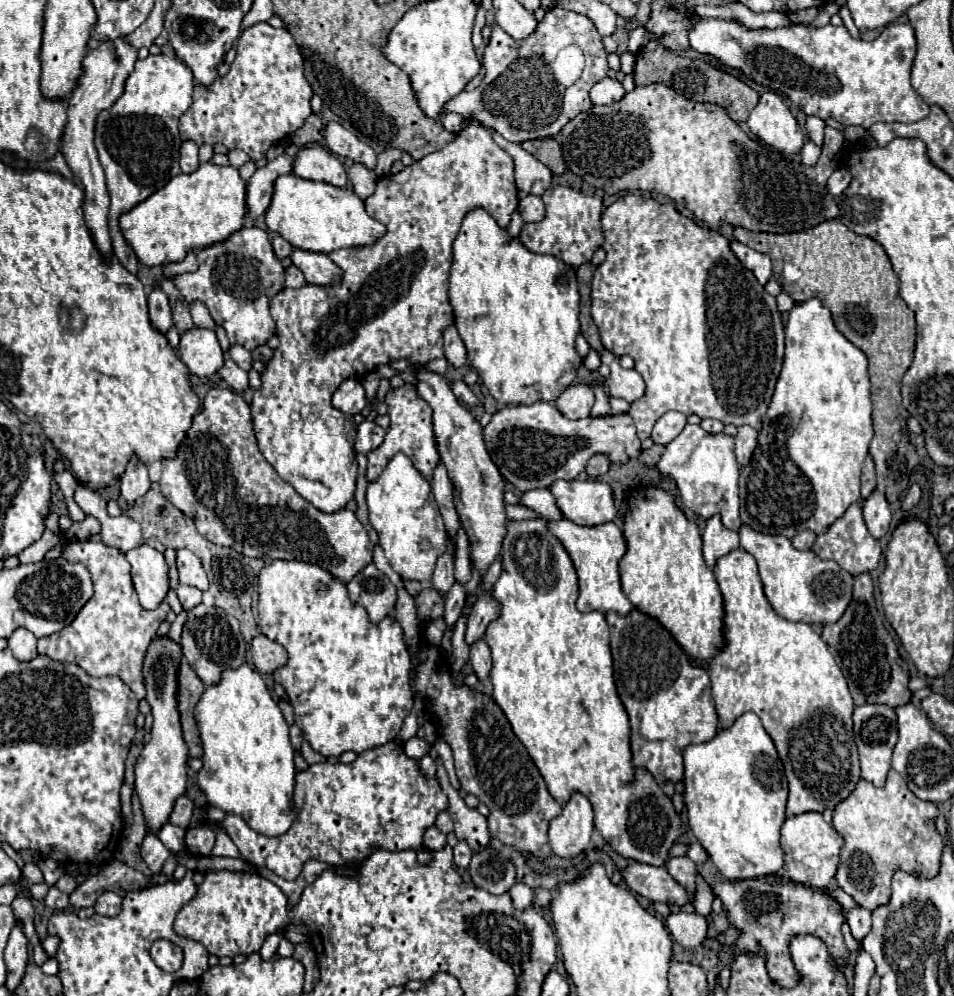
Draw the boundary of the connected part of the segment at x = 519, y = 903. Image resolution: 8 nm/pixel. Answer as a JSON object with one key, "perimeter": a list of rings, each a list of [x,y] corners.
{"perimeter":[[[524,882],[514,884],[508,894],[512,896],[512,902],[514,902],[516,910],[526,910],[526,908],[530,908],[534,904],[534,890],[528,888]]]}

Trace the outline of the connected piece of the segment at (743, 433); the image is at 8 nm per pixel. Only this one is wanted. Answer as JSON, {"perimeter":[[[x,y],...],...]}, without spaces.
{"perimeter":[[[740,426],[736,434],[736,458],[740,466],[746,466],[752,458],[752,452],[756,448],[756,436],[758,432],[752,426]]]}

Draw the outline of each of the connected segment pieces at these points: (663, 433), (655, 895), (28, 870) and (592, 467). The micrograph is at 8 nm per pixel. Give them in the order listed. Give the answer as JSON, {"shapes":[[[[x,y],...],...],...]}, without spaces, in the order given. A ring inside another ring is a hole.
{"shapes":[[[[666,412],[658,418],[652,430],[652,440],[656,444],[670,444],[686,426],[686,416],[682,412]]],[[[632,862],[622,870],[622,882],[626,884],[628,890],[640,894],[646,900],[678,906],[688,904],[686,890],[674,882],[666,868]]],[[[24,862],[22,872],[28,876],[28,880],[30,880],[32,884],[38,884],[38,882],[42,882],[42,880],[44,880],[44,876],[42,876],[40,868],[38,868],[34,862]]],[[[596,454],[596,456],[592,456],[592,460],[588,460],[588,464],[586,464],[586,472],[588,472],[588,476],[596,478],[596,476],[606,474],[606,472],[608,472],[608,466],[610,466],[608,456],[604,456],[604,454]]]]}

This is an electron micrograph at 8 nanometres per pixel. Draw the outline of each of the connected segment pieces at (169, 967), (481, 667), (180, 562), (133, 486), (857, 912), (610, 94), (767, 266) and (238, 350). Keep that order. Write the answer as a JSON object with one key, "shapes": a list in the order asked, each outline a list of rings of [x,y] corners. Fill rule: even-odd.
{"shapes":[[[[156,940],[150,948],[150,956],[158,967],[168,973],[180,969],[184,960],[182,948],[170,940]]],[[[482,638],[476,640],[470,646],[470,664],[472,664],[472,668],[474,668],[474,672],[476,672],[476,676],[480,680],[484,680],[490,674],[490,668],[492,668],[490,648],[488,648],[488,644]]],[[[188,548],[178,550],[176,570],[178,570],[180,584],[188,584],[188,586],[196,586],[200,590],[208,590],[208,576],[200,564],[200,558],[192,550],[188,550]]],[[[132,456],[132,460],[128,462],[128,468],[124,470],[122,474],[122,486],[120,486],[120,492],[122,492],[122,498],[132,504],[136,498],[144,496],[150,488],[150,478],[148,478],[148,468],[142,460],[138,460],[136,456]]],[[[854,906],[850,910],[846,910],[846,922],[852,928],[852,936],[862,942],[862,938],[870,932],[870,924],[872,924],[872,916],[870,910],[862,908],[862,906]]],[[[604,78],[604,80],[598,80],[592,90],[590,90],[590,100],[592,104],[612,104],[612,102],[618,102],[622,96],[624,96],[624,88],[622,84],[616,80],[616,78]]],[[[732,240],[730,246],[732,246],[734,254],[738,256],[738,260],[748,270],[752,270],[754,276],[758,278],[758,282],[764,286],[770,280],[770,276],[772,276],[772,262],[770,262],[770,258],[766,254],[762,254],[762,252],[756,252],[756,250],[748,248],[746,244],[740,244],[738,240]]],[[[232,346],[230,348],[230,352],[228,352],[228,356],[242,368],[242,370],[246,370],[246,372],[250,372],[252,370],[252,354],[246,350],[246,348],[242,348],[242,346]]]]}

